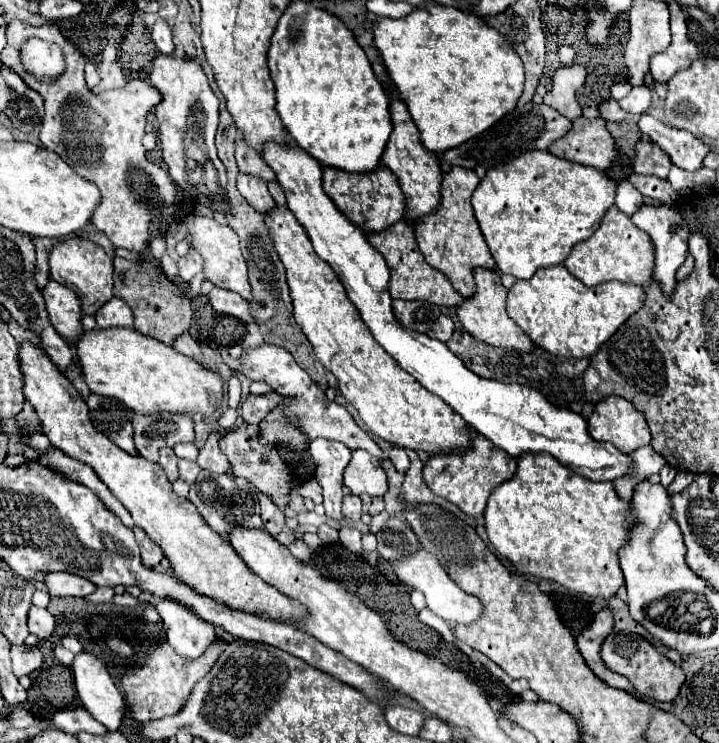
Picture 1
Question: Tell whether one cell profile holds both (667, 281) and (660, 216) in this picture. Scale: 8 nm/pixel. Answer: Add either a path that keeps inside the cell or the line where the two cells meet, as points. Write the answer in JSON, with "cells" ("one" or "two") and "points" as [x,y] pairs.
{"cells":"one","points":[[663,275],[664,227]]}

